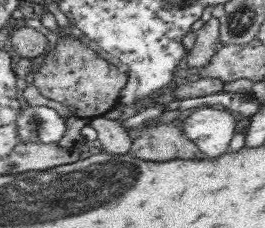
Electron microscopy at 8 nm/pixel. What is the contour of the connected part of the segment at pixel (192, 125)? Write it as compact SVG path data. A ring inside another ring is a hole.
M200 107L181 125L183 134L205 155L216 159L229 151L229 143L239 129L240 118L221 107Z

